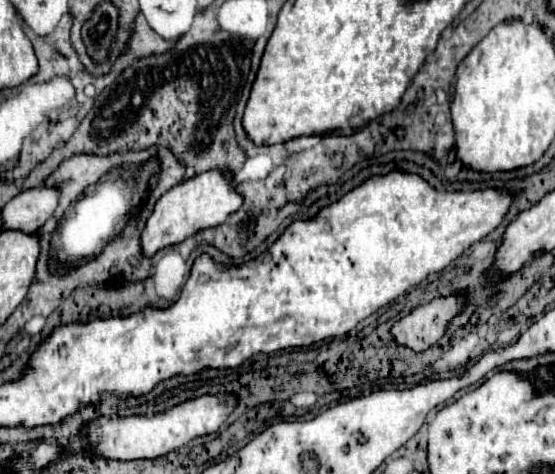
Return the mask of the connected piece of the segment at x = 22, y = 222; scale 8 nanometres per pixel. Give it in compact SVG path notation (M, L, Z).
M33 187L21 191L3 207L3 229L19 229L33 233L55 213L59 203L59 187Z

